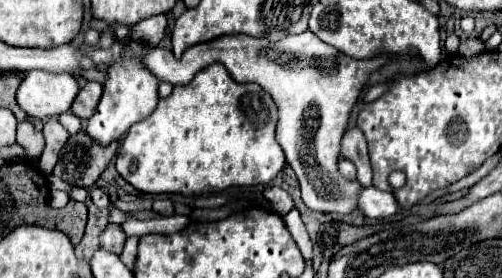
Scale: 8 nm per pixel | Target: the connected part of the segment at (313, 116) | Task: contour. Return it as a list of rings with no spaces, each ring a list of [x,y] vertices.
[[[305,30],[299,36],[285,36],[283,40],[269,42],[267,38],[253,38],[247,34],[237,34],[237,36],[219,36],[215,40],[191,46],[183,52],[183,58],[177,60],[173,58],[173,52],[161,46],[145,46],[145,52],[141,56],[141,62],[145,68],[161,82],[169,82],[173,86],[177,84],[189,84],[197,72],[207,68],[213,62],[221,62],[229,74],[233,76],[235,82],[257,82],[265,92],[271,94],[275,106],[279,108],[279,122],[277,122],[277,142],[283,148],[283,154],[287,158],[287,164],[295,170],[297,180],[301,184],[301,198],[311,210],[319,212],[341,212],[349,214],[357,208],[357,186],[359,182],[345,180],[337,172],[337,162],[339,162],[339,148],[341,148],[341,138],[351,114],[353,104],[357,102],[361,88],[367,80],[367,76],[375,70],[381,68],[394,59],[394,56],[388,53],[381,54],[369,60],[357,60],[351,58],[337,48],[325,44],[319,40],[313,32]]]

